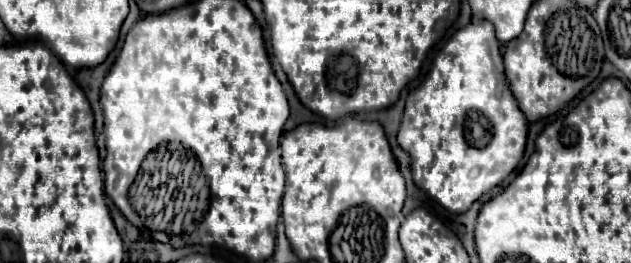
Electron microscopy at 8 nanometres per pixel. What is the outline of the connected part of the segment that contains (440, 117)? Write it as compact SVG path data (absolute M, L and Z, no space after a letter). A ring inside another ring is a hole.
M472 20L466 28L458 30L456 36L440 50L434 60L432 70L426 82L408 94L406 112L398 130L398 146L410 154L410 170L418 188L426 190L432 198L436 198L448 212L462 214L466 212L482 194L498 186L522 160L526 146L528 122L524 114L518 110L510 86L504 76L504 64L500 54L500 44L494 38L494 26L486 20ZM471 110L486 114L492 124L492 140L486 148L475 148L466 144L464 136L464 116Z

